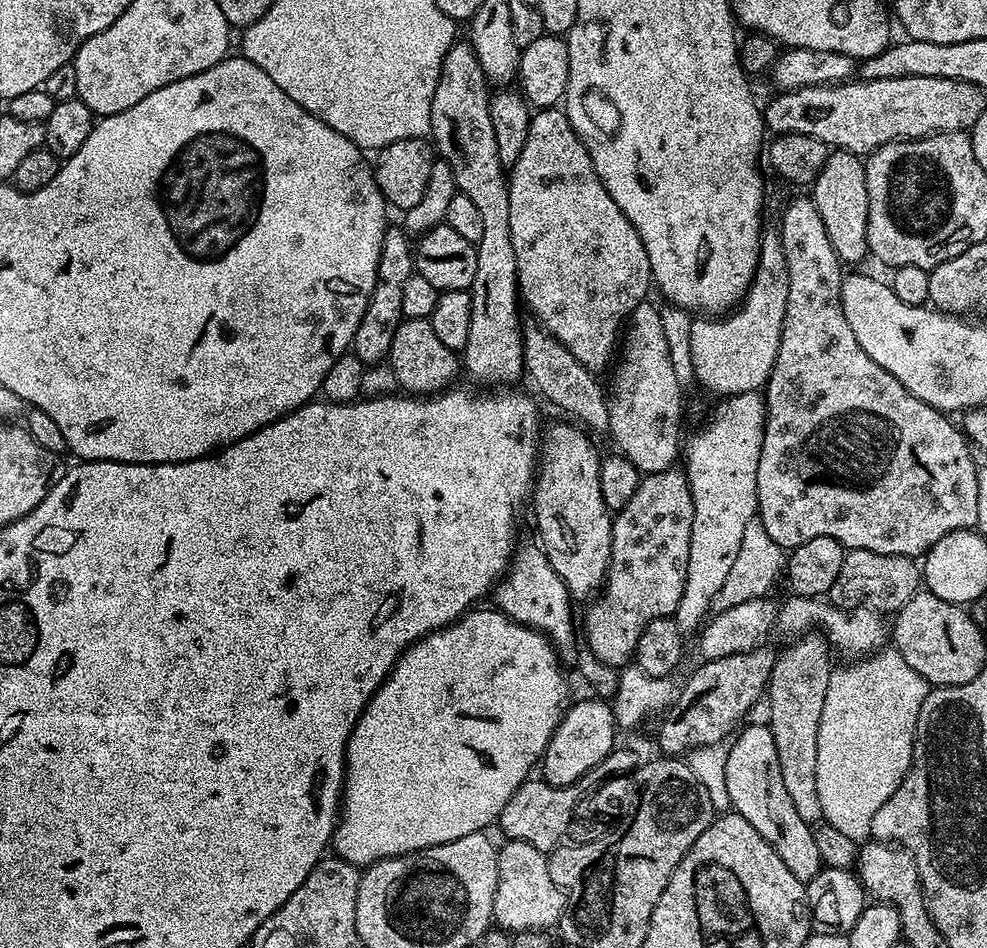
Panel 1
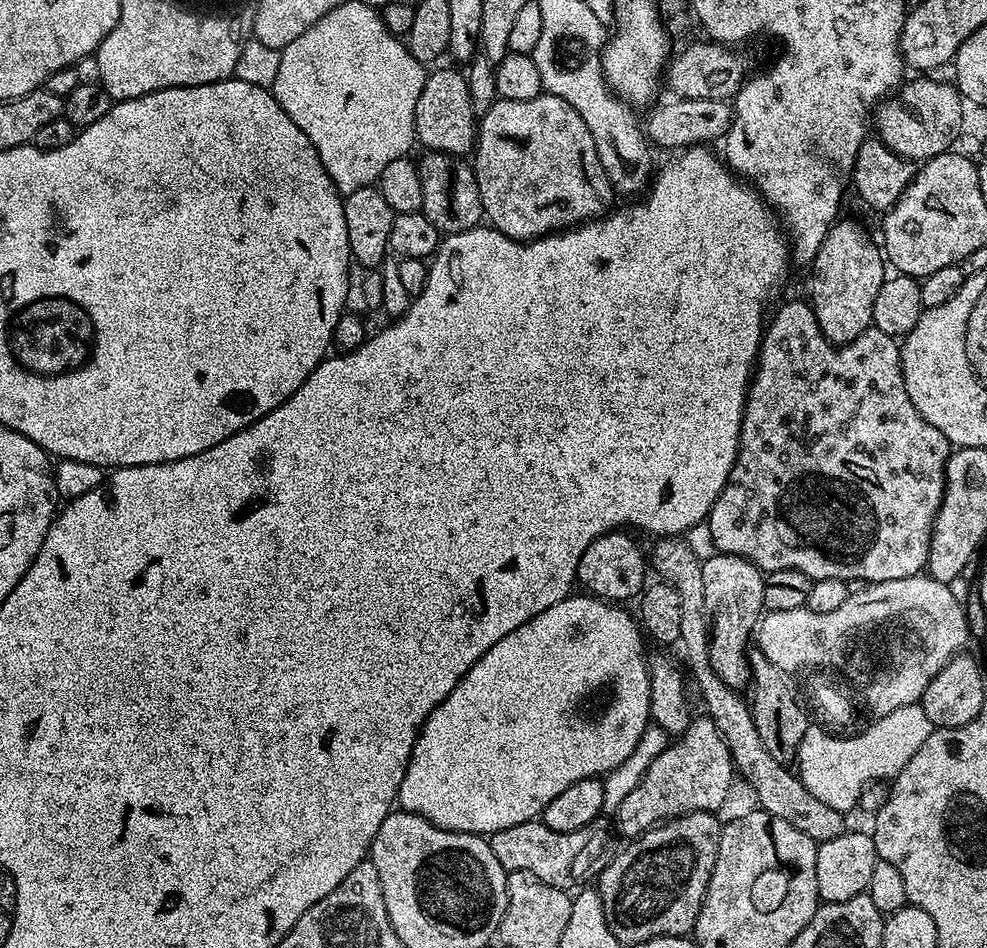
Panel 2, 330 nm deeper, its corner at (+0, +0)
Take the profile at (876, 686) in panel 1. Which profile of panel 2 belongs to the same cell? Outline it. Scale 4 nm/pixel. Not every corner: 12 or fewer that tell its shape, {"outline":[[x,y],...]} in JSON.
{"outline":[[919,703],[857,736],[806,730],[795,763],[818,802],[851,813],[934,730]]}

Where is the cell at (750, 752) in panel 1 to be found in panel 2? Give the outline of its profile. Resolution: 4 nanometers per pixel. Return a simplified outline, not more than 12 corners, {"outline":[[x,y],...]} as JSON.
{"outline":[[702,562],[708,657],[723,684],[751,681],[745,649],[764,610],[763,572]]}

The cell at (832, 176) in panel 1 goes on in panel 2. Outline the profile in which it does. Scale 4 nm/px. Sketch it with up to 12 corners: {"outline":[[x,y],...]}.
{"outline":[[837,219],[810,265],[812,312],[837,346],[872,327],[881,249]]}

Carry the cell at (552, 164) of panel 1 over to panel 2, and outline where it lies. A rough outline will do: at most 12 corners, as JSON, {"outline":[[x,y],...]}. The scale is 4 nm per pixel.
{"outline":[[497,98],[474,171],[527,242],[599,220],[612,184],[578,110]]}

